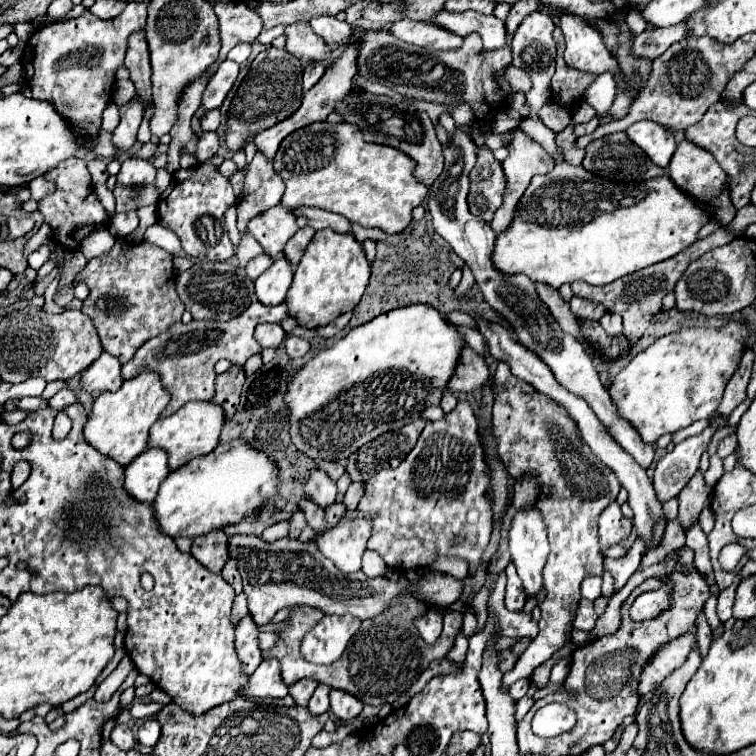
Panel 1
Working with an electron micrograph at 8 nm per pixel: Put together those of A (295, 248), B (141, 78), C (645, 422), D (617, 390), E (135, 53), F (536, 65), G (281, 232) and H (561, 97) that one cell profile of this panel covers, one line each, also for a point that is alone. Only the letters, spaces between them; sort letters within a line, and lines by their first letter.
A
B E
C D
F
G
H

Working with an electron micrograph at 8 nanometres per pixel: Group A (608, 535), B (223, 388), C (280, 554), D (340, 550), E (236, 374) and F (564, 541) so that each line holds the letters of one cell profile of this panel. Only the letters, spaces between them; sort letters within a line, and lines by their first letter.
A
B E
C
D
F

